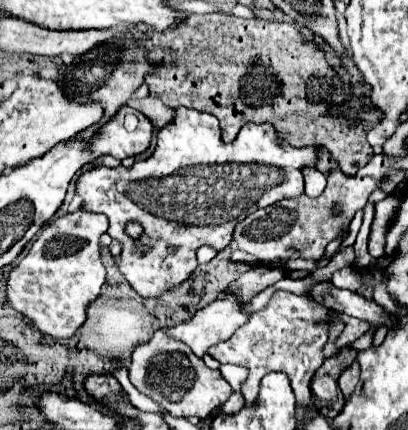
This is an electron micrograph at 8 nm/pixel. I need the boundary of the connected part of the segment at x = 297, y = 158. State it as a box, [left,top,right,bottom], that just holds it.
[76,109,316,299]

